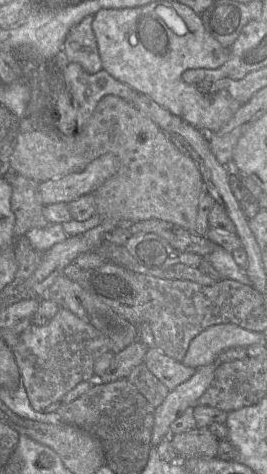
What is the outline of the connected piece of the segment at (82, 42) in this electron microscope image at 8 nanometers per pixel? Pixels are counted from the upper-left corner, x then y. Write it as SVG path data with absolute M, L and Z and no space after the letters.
M86 16L70 29L64 40L62 55L57 57L58 62L78 63L90 74L103 69L96 37L92 29L93 16Z

